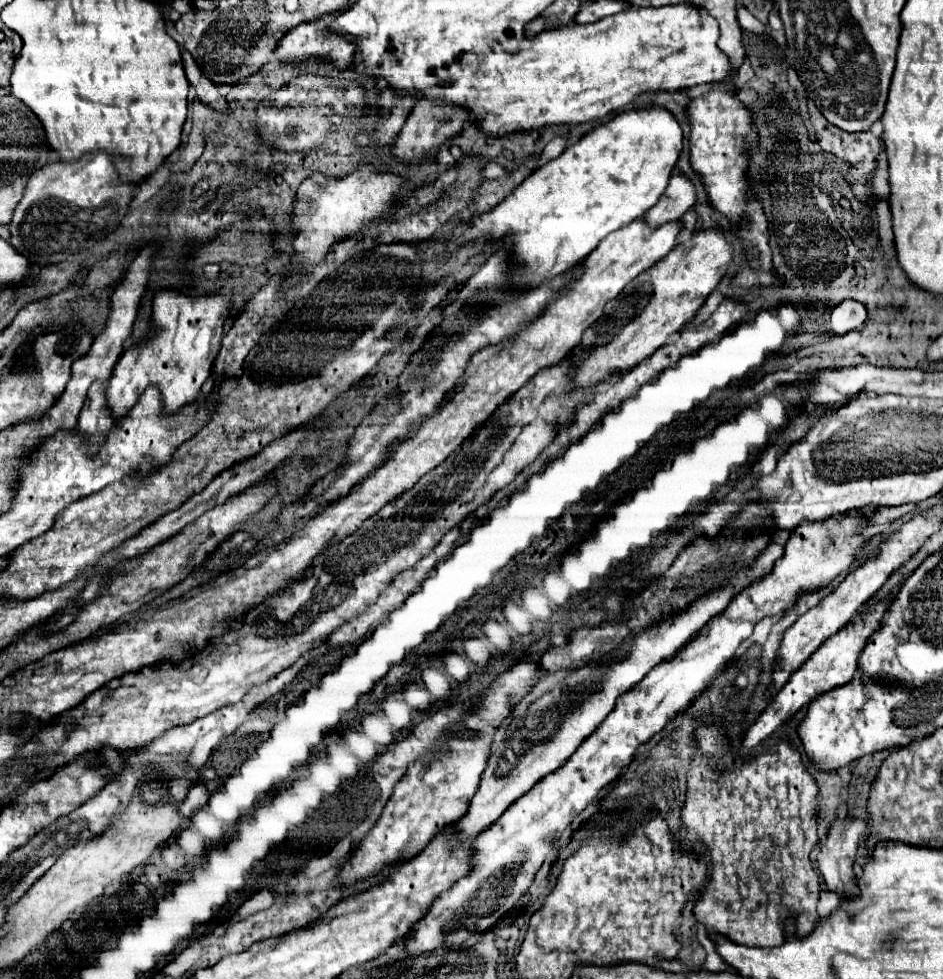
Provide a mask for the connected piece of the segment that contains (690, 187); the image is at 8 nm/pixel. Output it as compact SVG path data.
M674 173L668 183L668 189L664 191L664 197L660 197L660 201L652 209L648 209L646 221L650 225L660 225L666 221L680 219L694 203L696 203L694 183L686 175Z

